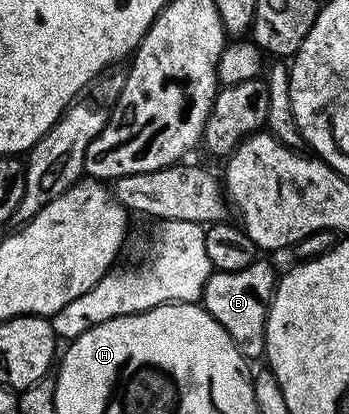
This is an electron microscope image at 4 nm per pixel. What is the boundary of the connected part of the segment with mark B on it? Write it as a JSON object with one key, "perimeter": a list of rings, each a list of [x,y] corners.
{"perimeter":[[[257,257],[246,269],[237,271],[213,270],[206,281],[202,296],[202,306],[205,311],[226,329],[230,341],[239,349],[245,360],[258,361],[264,359],[266,349],[266,321],[268,307],[272,303],[272,295],[276,291],[278,271],[275,271],[264,257]]]}

